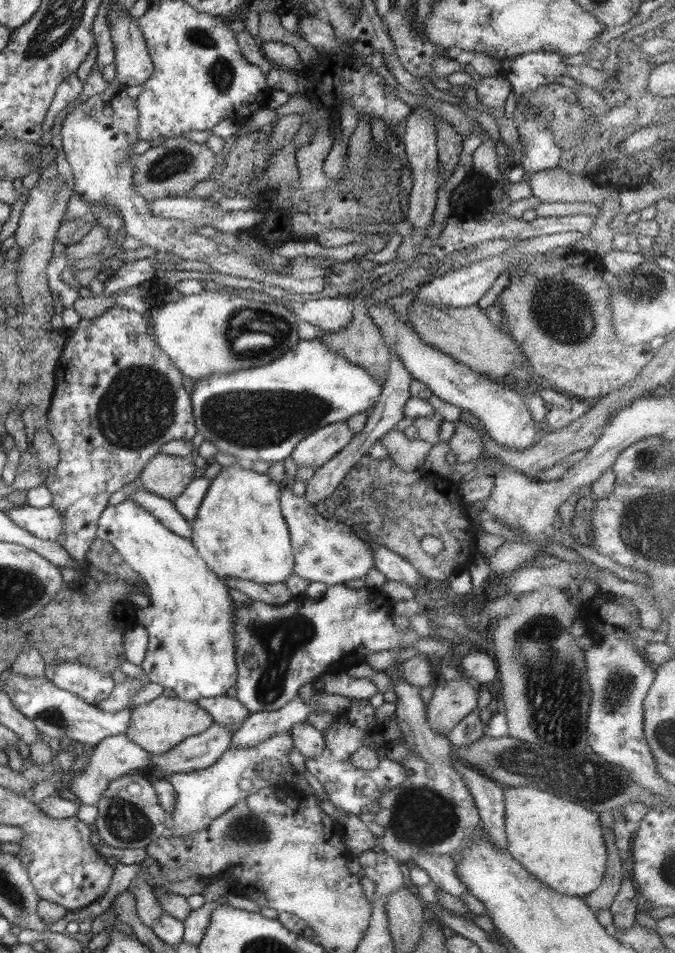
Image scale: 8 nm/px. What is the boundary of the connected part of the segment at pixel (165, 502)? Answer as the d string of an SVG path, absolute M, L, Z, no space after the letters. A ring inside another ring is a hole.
M146 488L128 495L128 499L135 500L144 508L148 509L168 530L175 532L178 536L190 539L193 535L191 521L182 516L173 501L167 498L156 496L153 492L148 492Z

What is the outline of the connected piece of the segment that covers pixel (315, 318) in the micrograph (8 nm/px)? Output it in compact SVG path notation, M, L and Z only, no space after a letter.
M310 297L304 302L291 303L290 310L298 319L330 332L348 326L353 319L353 309L348 297Z

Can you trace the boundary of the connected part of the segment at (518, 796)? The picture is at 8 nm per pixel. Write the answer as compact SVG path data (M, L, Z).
M506 787L504 794L508 852L552 891L583 898L595 892L608 862L599 813L532 787Z

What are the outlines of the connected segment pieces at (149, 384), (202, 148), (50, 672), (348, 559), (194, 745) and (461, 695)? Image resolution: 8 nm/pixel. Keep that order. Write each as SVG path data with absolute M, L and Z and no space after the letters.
M114 306L96 319L81 319L77 329L67 334L57 366L58 372L55 373L54 394L47 412L47 427L58 445L60 460L56 468L46 474L45 485L53 496L52 508L55 508L63 516L63 533L57 538L58 544L65 548L77 562L75 566L62 568L62 576L67 584L78 582L83 575L82 567L78 564L85 560L91 544L97 539L97 524L102 511L108 506L110 495L118 492L122 487L127 487L129 482L138 478L148 461L155 454L162 452L164 444L171 440L190 440L198 432L198 429L196 423L194 423L191 395L182 383L183 374L174 366L170 357L158 346L154 335L149 330L149 318L145 314Z
M183 136L164 139L160 146L150 148L135 160L132 174L135 192L148 202L167 197L187 197L196 183L210 180L217 165L216 156L205 144L196 144Z
M62 662L62 664L47 664L46 679L51 680L58 688L76 694L78 698L97 704L104 700L115 687L111 676L96 672L96 668L88 668L80 662Z
M281 487L280 500L281 513L289 528L295 558L294 574L309 580L310 583L323 582L328 586L365 578L374 566L372 543L362 540L354 528L350 528L341 520L322 516L304 495L294 495L292 491Z
M213 723L208 730L188 736L163 755L149 753L153 769L166 774L194 772L212 766L229 748L233 736L229 726Z
M470 678L439 679L426 709L430 728L436 734L447 735L460 720L472 711L477 711L478 685Z

